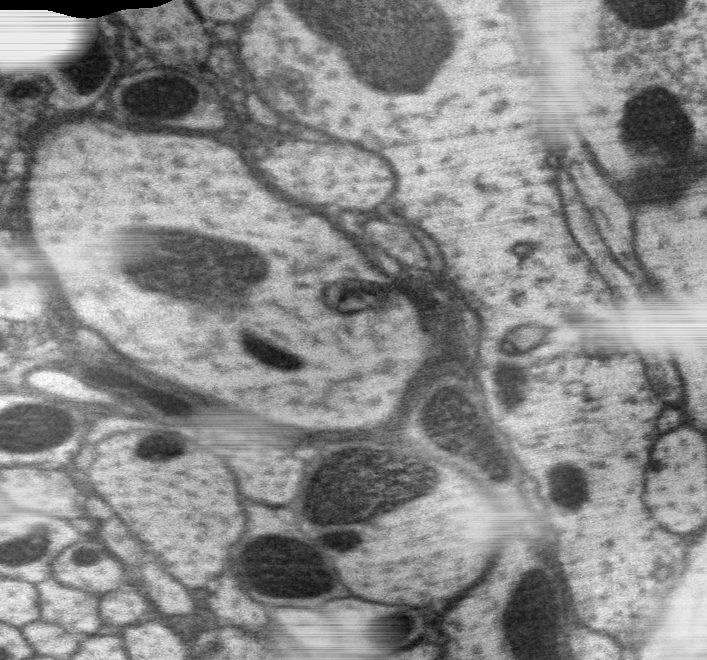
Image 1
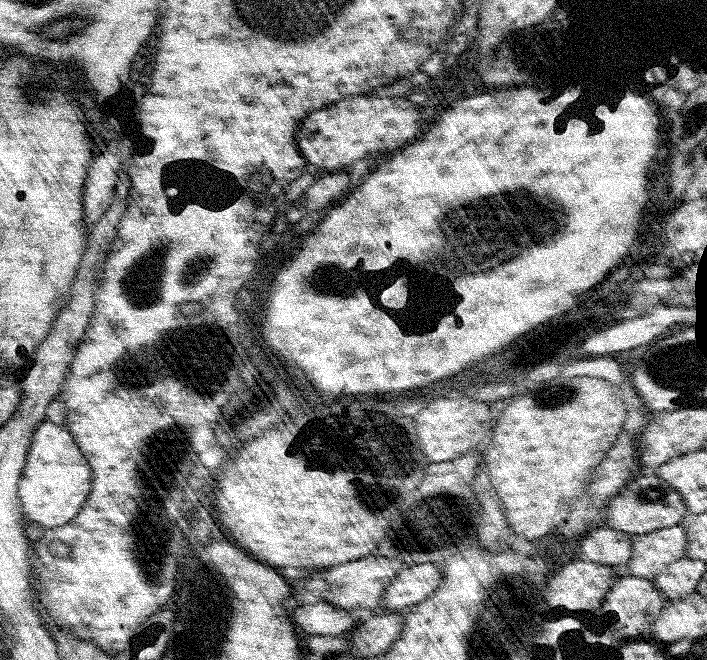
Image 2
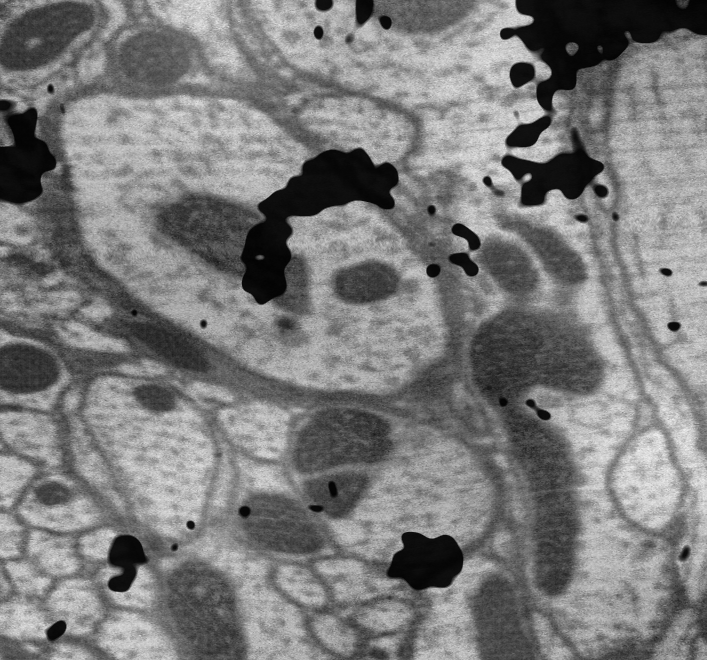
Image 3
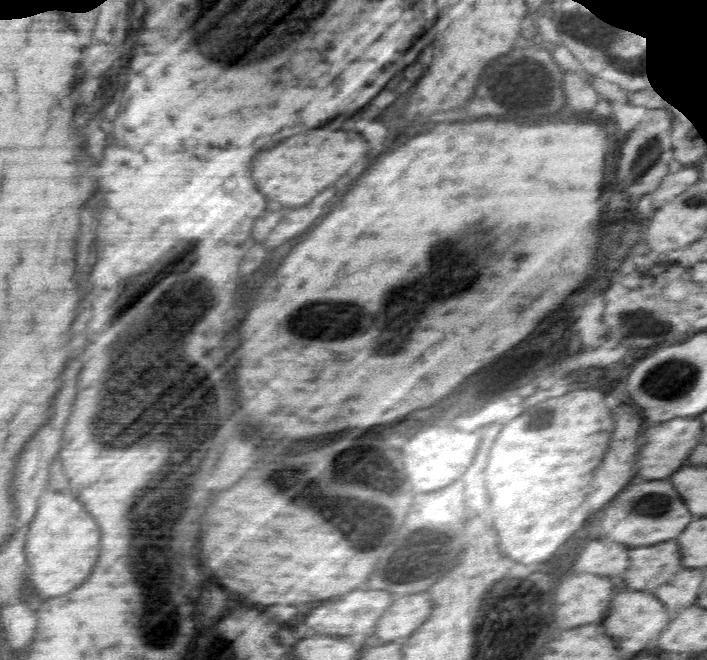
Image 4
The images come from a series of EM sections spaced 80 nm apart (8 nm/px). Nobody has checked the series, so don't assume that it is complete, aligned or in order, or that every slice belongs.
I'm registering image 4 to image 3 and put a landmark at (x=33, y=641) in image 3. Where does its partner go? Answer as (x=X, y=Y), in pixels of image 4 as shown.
(x=682, y=651)

